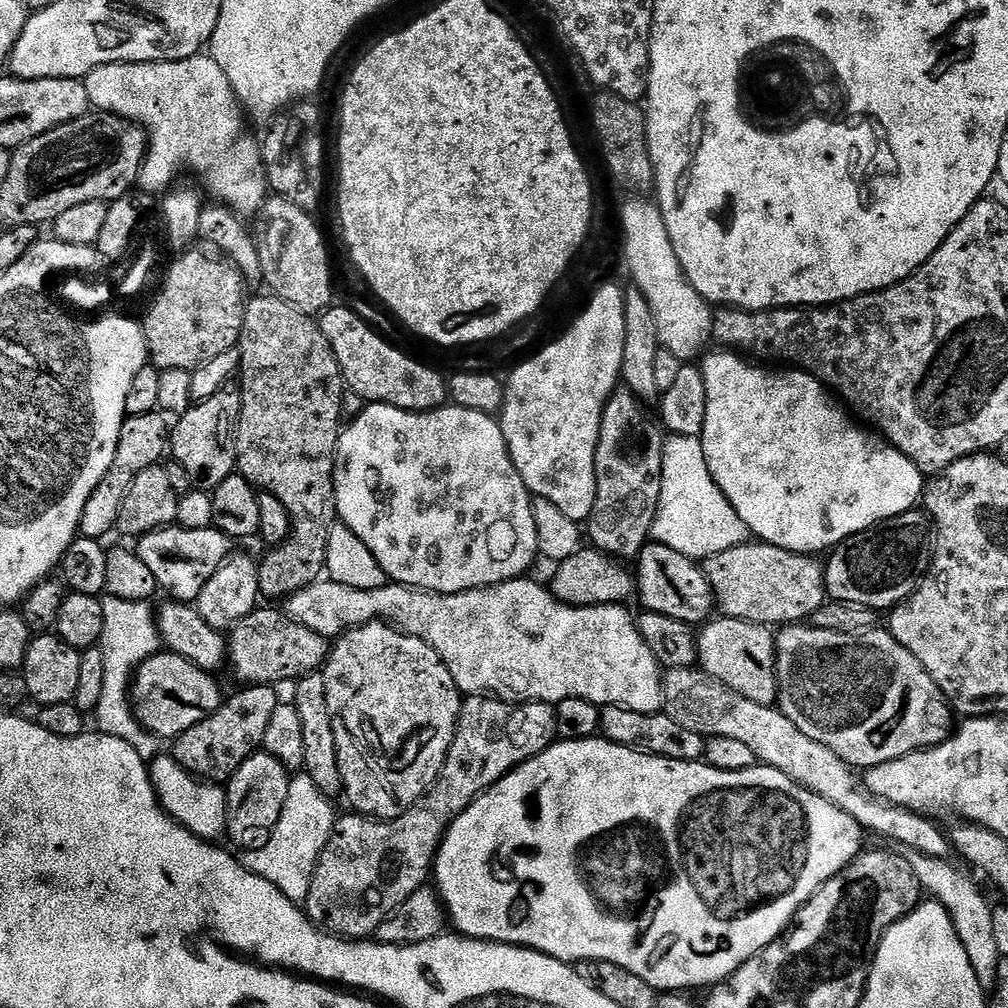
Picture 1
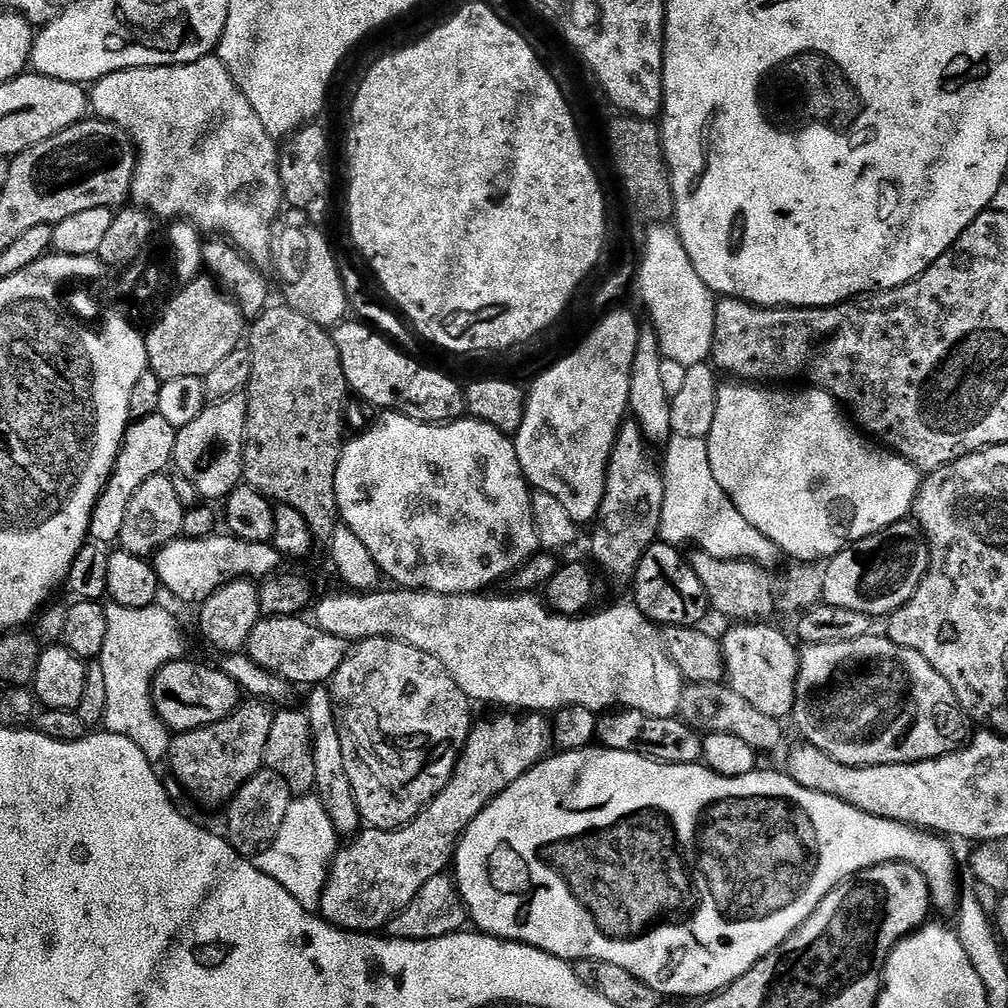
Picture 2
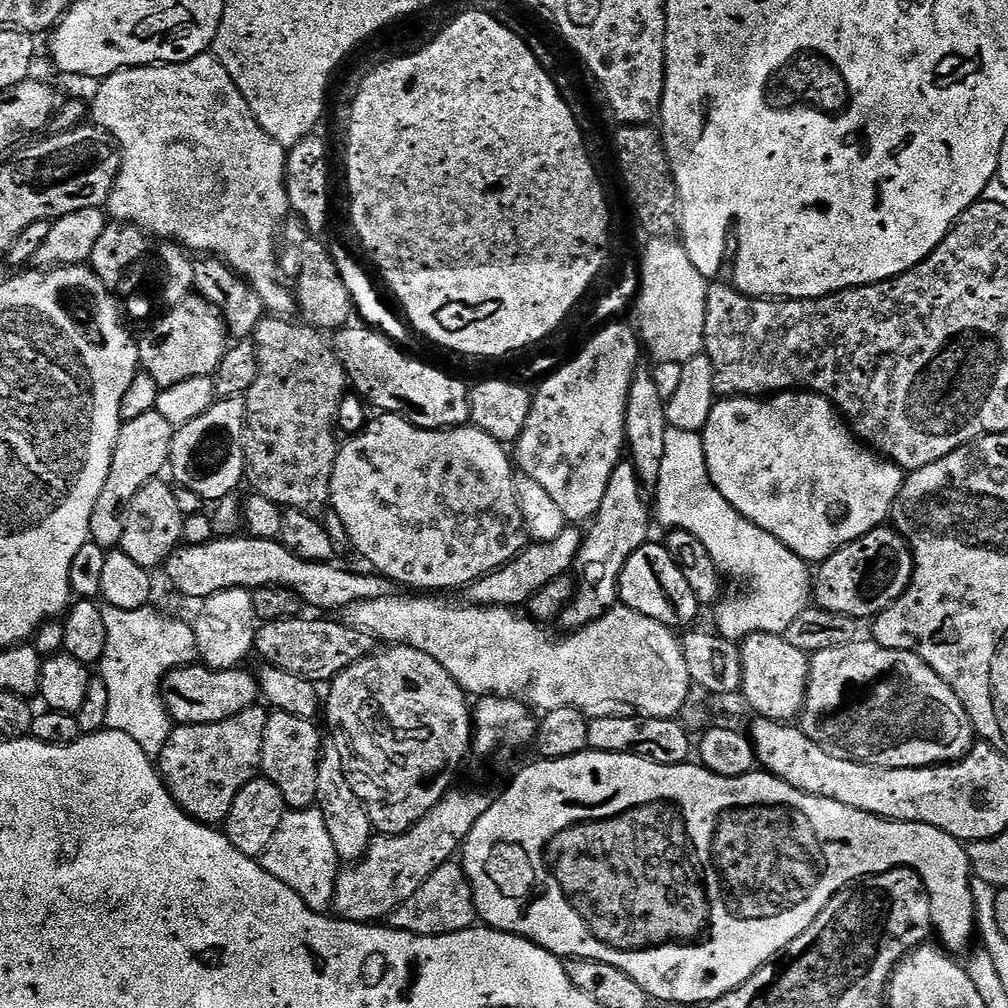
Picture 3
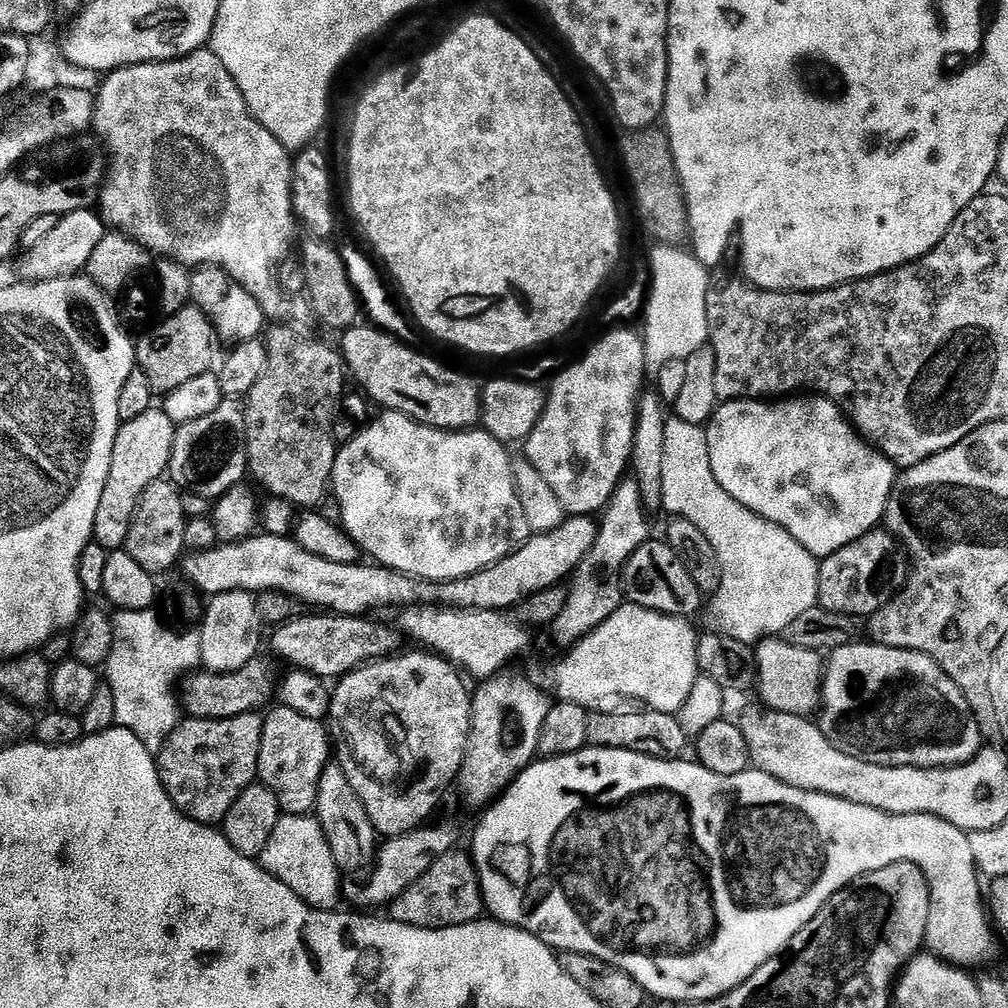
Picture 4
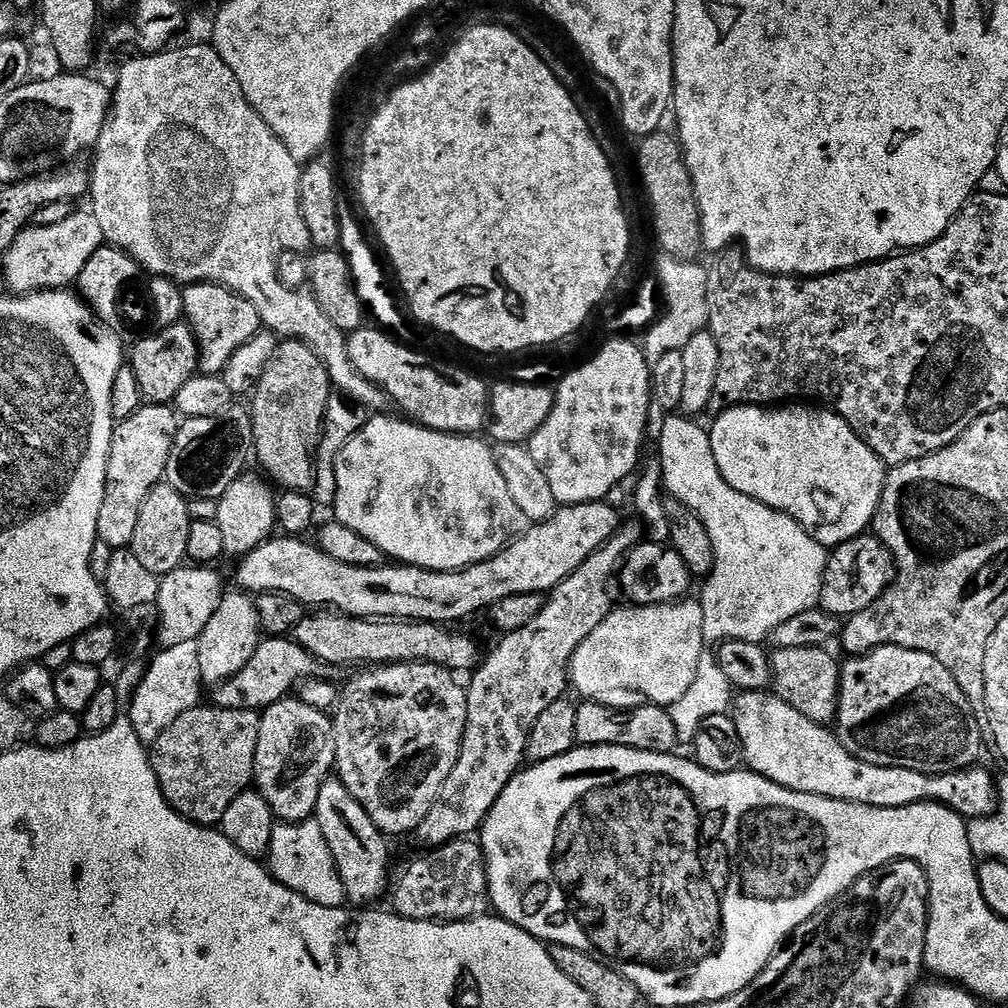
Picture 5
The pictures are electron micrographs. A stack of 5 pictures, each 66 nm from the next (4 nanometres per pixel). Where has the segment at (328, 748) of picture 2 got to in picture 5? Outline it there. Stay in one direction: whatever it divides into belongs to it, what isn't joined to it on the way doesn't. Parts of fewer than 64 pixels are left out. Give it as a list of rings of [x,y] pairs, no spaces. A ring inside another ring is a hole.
[[[329,778],[322,786],[322,790],[318,790],[318,802],[314,819],[318,826],[322,826],[322,838],[326,838],[326,846],[330,846],[330,854],[336,863],[338,874],[342,878],[342,886],[347,903],[352,906],[372,906],[380,895],[387,893],[390,888],[390,880],[388,884],[388,844],[385,833],[380,831],[378,826],[374,826],[374,822],[370,818],[370,814],[366,814],[366,810],[362,810],[362,806],[354,798],[354,794],[350,794],[350,790],[346,790],[346,786],[338,778]]]

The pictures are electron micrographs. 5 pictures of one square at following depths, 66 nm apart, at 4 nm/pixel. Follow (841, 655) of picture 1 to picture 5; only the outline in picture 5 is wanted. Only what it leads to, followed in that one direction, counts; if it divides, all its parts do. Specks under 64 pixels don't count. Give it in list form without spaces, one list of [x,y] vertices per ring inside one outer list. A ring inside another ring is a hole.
[[[888,644],[864,656],[849,659],[840,670],[840,702],[834,731],[840,744],[862,762],[887,768],[918,770],[927,776],[941,776],[973,767],[985,747],[979,724],[966,694],[954,682],[950,670],[925,652]]]

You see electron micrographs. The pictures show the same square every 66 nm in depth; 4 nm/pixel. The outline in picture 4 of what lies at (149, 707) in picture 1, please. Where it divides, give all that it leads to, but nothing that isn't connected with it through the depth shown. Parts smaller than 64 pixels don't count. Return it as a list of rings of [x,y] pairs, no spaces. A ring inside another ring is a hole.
[[[263,658],[251,660],[242,666],[242,670],[233,672],[197,671],[187,677],[187,684],[188,693],[185,696],[183,693],[182,704],[187,715],[198,720],[234,718],[238,714],[267,709],[273,703],[278,689],[277,681],[272,681],[272,672]]]

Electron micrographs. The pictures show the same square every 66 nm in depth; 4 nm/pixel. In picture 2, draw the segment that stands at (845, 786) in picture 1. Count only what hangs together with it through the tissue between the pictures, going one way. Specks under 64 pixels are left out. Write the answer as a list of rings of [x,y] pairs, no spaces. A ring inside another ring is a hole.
[[[692,682],[684,689],[680,698],[679,719],[695,728],[701,734],[721,732],[734,734],[742,738],[742,742],[750,742],[757,753],[764,754],[780,744],[781,721],[775,716],[762,714],[762,710],[754,710],[742,694],[735,692],[727,683],[709,684],[707,682]]]

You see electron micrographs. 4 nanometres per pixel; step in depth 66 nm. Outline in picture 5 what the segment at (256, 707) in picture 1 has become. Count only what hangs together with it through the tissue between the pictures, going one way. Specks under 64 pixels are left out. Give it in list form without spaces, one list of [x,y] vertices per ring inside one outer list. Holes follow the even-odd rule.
[[[191,708],[150,746],[152,769],[166,802],[180,816],[201,826],[216,826],[238,794],[253,787],[258,750],[259,711]]]

